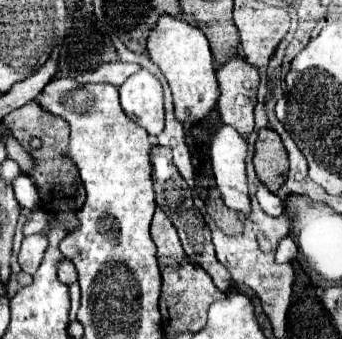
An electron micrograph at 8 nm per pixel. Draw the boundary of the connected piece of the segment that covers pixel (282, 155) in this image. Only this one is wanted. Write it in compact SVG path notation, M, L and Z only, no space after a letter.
M261 129L259 139L255 143L255 159L253 159L257 177L263 185L267 185L273 193L281 189L289 173L287 151L283 149L281 137L273 129Z

